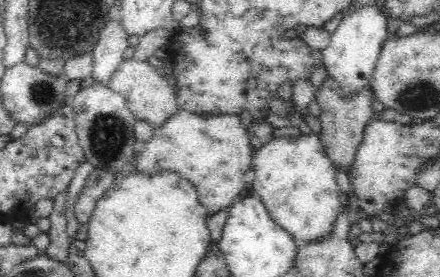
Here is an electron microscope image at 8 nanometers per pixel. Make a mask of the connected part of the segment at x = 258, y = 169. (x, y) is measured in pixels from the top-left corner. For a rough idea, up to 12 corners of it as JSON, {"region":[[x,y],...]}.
{"region":[[317,135],[252,158],[254,196],[297,249],[342,207]]}

